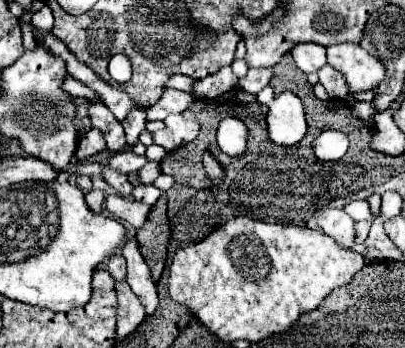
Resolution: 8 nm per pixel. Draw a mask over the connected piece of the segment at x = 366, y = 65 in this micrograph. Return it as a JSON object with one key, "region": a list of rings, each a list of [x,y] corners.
{"region":[[[355,43],[327,47],[327,63],[343,73],[349,85],[349,95],[375,91],[387,73],[377,57],[369,55],[361,45]]]}

